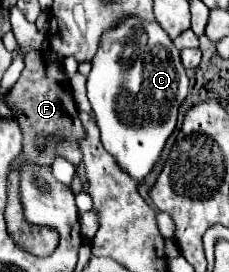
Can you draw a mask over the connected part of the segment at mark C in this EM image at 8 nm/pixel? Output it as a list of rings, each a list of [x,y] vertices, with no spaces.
[[[125,16],[117,22],[115,28],[103,32],[99,50],[91,64],[93,68],[87,76],[87,96],[101,128],[101,142],[105,150],[117,158],[119,166],[123,166],[123,170],[127,170],[127,174],[139,182],[151,172],[165,146],[165,140],[175,130],[177,108],[189,90],[189,80],[181,64],[179,50],[155,20],[147,22],[139,16]]]

